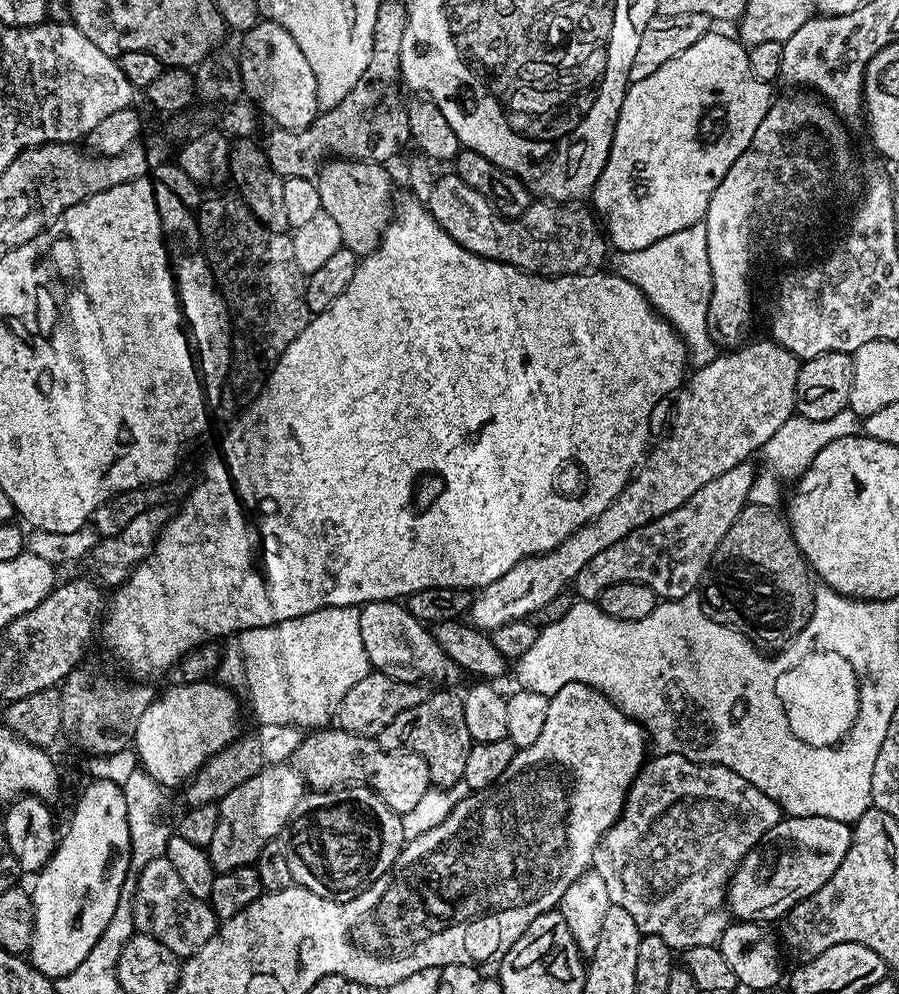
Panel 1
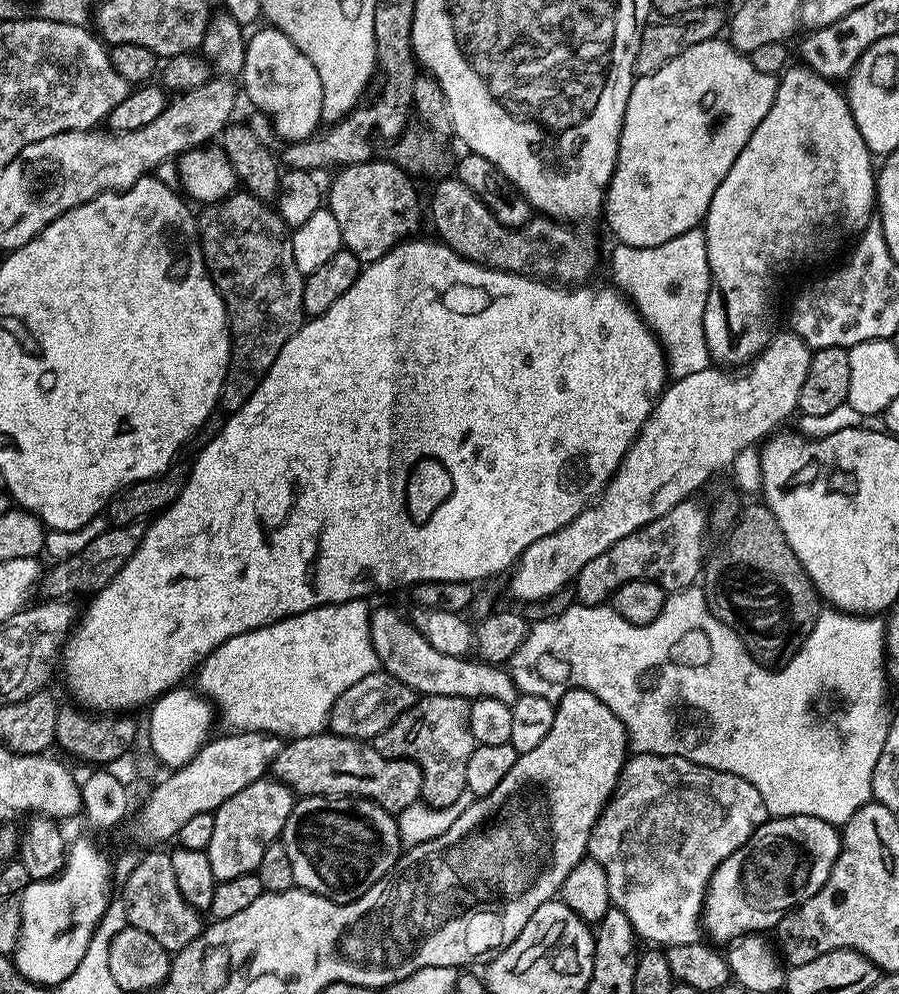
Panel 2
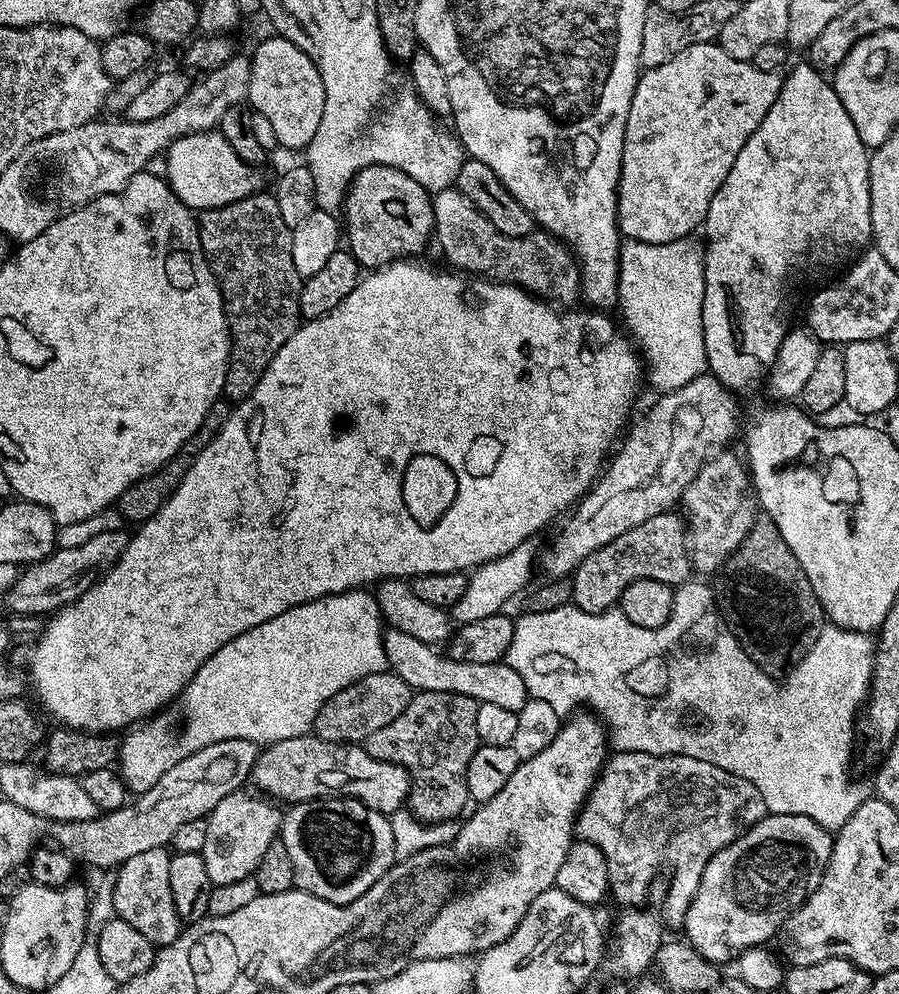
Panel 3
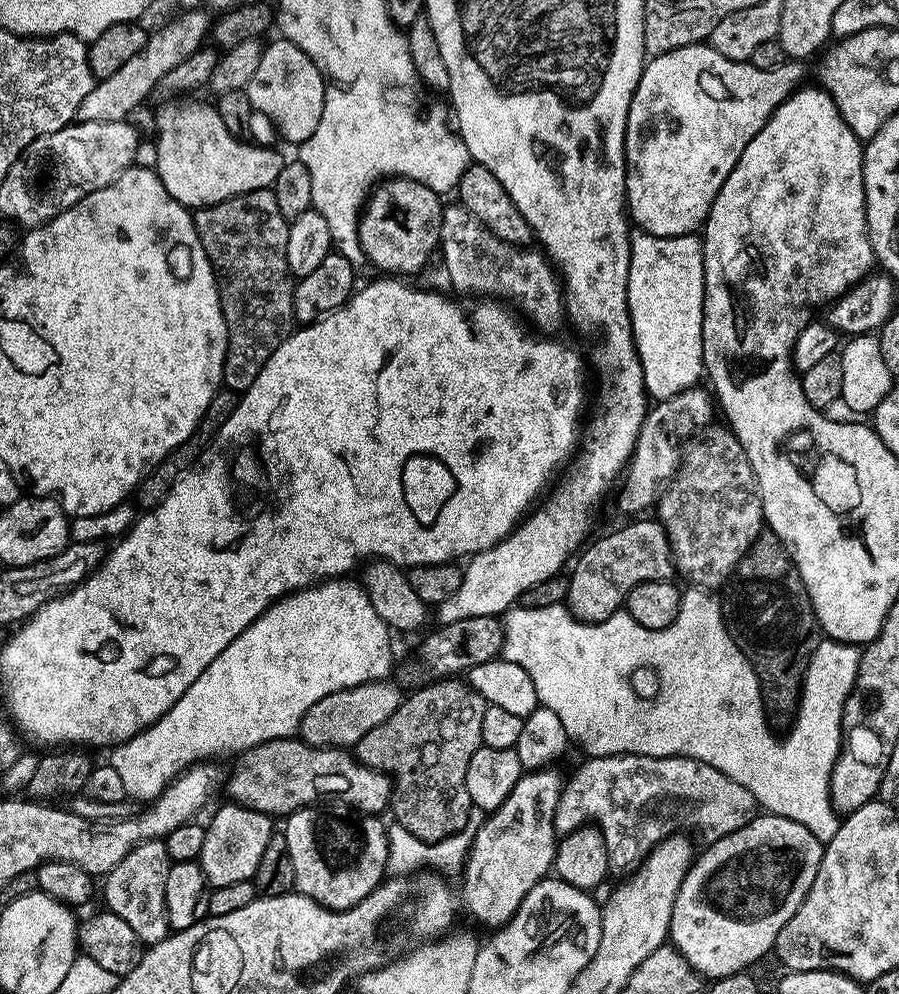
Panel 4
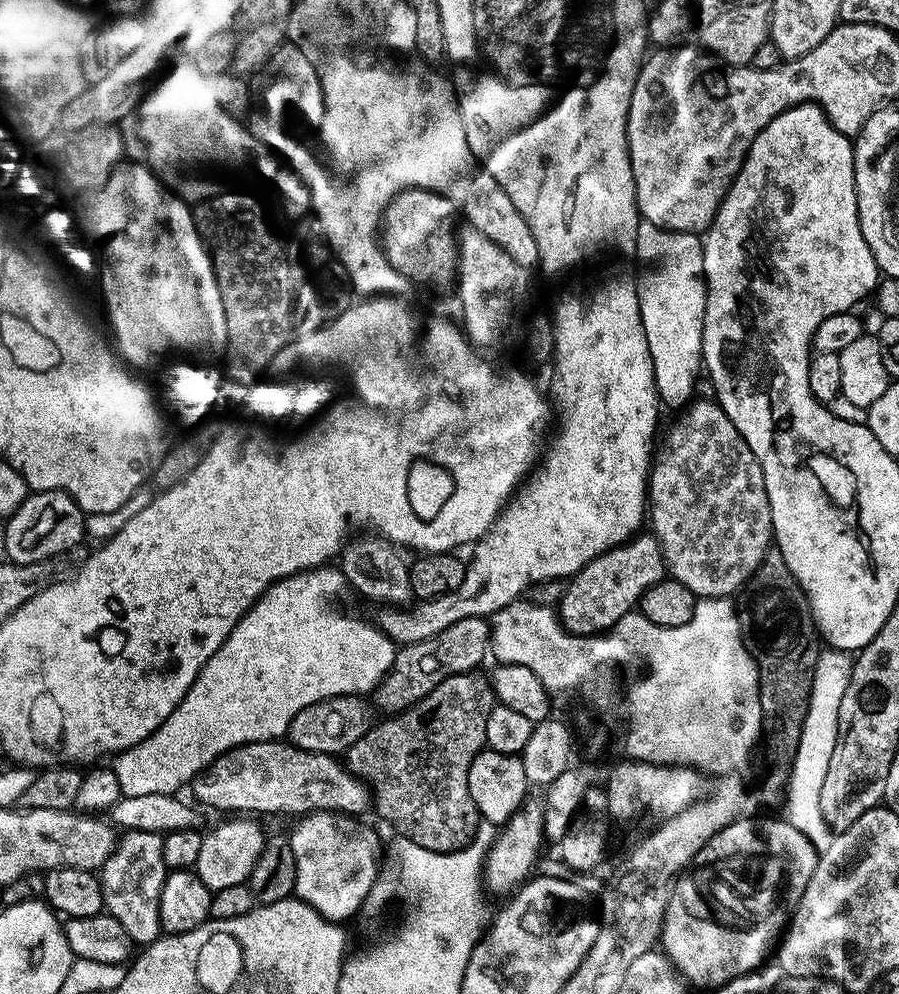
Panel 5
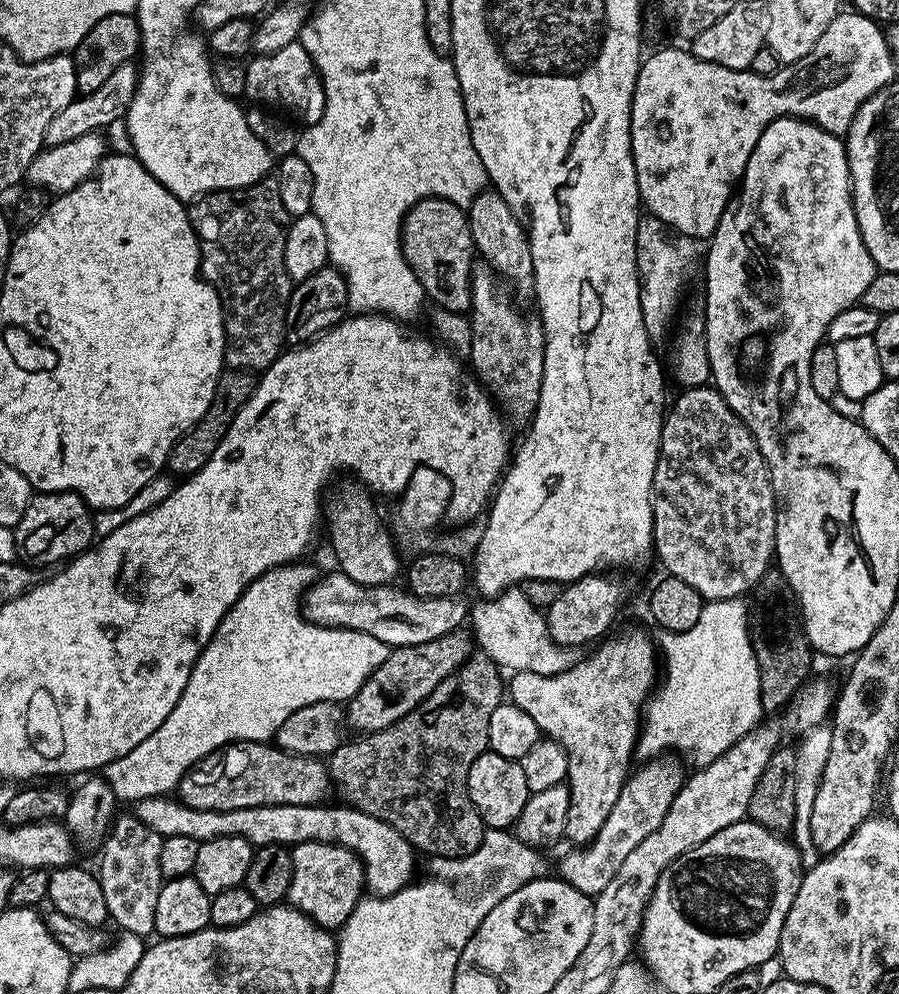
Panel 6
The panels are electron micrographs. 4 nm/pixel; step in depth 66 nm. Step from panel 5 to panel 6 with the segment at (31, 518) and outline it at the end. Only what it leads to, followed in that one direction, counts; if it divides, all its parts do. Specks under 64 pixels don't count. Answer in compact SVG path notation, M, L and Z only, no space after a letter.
M42 492L33 495L26 514L16 524L17 557L29 566L67 562L94 543L94 512L79 492Z

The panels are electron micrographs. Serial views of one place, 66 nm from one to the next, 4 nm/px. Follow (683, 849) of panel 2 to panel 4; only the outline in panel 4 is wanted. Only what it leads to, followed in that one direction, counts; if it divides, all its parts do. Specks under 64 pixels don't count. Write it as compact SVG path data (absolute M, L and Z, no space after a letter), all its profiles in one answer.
M631 755L594 757L592 759L585 759L583 762L585 764L582 765L572 777L567 777L567 779L564 780L564 789L560 791L560 797L558 798L558 810L554 810L554 830L556 831L557 837L562 837L569 836L569 834L579 828L591 824L595 825L604 836L604 841L608 847L608 862L615 871L617 868L618 871L625 871L624 873L627 873L629 870L635 869L644 861L645 856L656 847L659 841L663 840L666 836L675 836L688 830L684 828L693 828L694 831L701 832L706 838L705 841L711 842L713 840L720 840L726 834L730 834L734 830L746 826L758 814L758 805L754 794L750 794L750 790L746 790L746 786L738 786L738 782L734 782L734 778L726 778L726 774L722 774L714 766L706 766L706 762L698 762L685 756Z

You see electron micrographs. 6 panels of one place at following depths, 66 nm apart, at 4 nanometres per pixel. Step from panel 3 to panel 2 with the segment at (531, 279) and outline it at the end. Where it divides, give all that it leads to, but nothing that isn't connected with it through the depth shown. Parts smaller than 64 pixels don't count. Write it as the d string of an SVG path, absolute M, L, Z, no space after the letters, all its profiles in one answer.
M455 178L444 180L432 192L432 224L436 227L435 235L443 243L450 245L462 258L487 268L497 268L503 272L518 272L522 276L535 276L537 280L555 282L560 286L580 286L596 268L600 260L600 248L588 232L575 232L571 223L553 220L550 216L533 215L520 228L507 228L490 214L490 210L465 184Z

